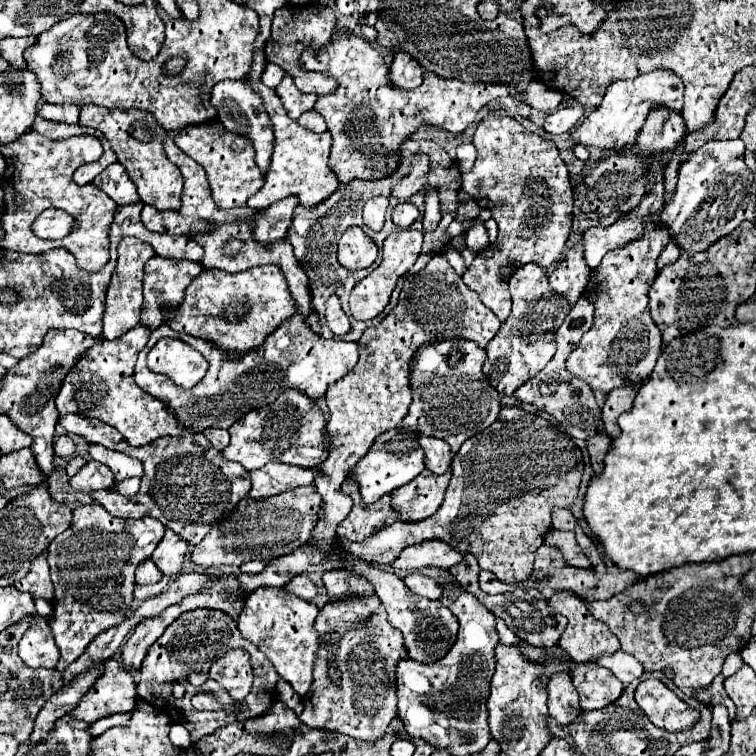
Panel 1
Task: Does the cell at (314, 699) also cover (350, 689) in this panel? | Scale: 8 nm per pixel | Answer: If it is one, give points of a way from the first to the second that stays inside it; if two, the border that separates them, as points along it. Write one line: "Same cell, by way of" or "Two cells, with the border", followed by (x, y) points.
Same cell, by way of (332, 693)

